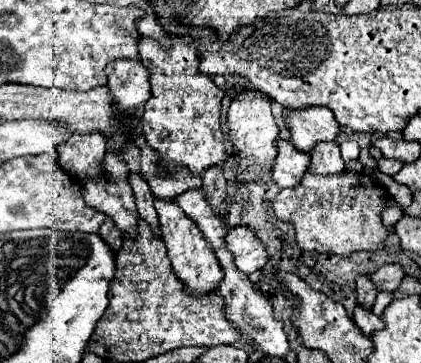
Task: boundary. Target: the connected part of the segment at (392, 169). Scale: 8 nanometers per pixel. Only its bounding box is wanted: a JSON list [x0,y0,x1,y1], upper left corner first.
[378,159,402,175]

